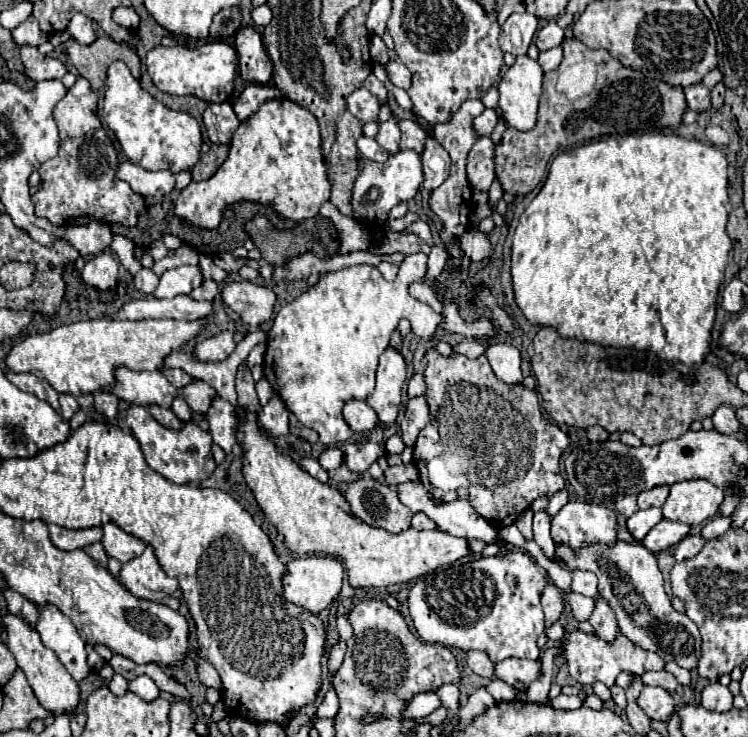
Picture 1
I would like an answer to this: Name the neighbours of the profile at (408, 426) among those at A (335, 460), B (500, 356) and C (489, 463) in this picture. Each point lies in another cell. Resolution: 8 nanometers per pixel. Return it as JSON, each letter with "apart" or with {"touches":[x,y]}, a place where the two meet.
{"A":"apart","B":"apart","C":{"touches":[427,423]}}

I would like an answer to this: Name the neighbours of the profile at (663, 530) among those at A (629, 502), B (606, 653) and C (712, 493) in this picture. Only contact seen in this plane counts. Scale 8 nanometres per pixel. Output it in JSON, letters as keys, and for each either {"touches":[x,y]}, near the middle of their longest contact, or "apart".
{"A":"apart","B":"apart","C":{"touches":[677,520]}}

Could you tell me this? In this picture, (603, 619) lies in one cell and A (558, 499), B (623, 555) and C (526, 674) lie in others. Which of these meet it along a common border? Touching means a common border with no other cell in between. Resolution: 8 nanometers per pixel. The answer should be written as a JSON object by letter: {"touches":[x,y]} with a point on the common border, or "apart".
{"A":"apart","B":{"touches":[612,611]},"C":"apart"}

